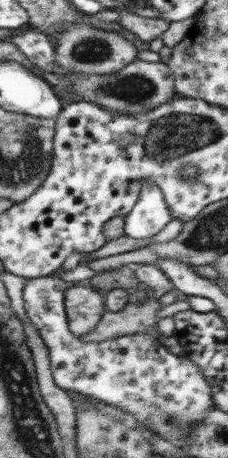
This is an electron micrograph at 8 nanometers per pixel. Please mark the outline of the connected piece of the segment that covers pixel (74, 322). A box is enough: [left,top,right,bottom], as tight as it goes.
[64,284,107,336]

